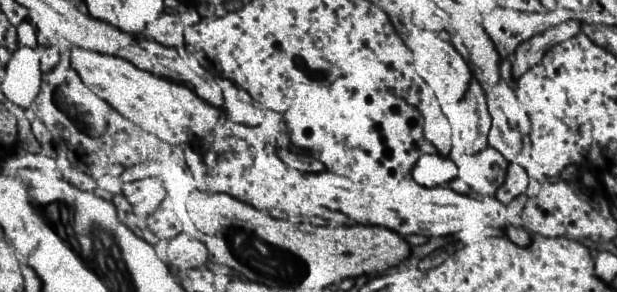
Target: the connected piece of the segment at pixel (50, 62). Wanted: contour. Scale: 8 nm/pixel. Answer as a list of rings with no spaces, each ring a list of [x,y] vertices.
[[[44,48],[40,52],[40,58],[42,58],[42,72],[48,72],[50,68],[54,68],[60,60],[60,52],[56,48]]]

